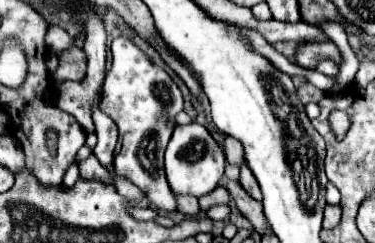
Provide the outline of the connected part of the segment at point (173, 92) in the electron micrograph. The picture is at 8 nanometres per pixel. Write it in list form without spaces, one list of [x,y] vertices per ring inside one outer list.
[[[115,38],[111,52],[113,66],[105,78],[101,110],[119,126],[115,174],[139,186],[147,194],[153,208],[163,212],[177,212],[175,194],[169,190],[163,170],[163,152],[171,138],[173,126],[177,126],[175,116],[183,110],[181,90],[171,80],[171,76],[163,68],[151,64],[145,52],[139,50],[129,38]]]

